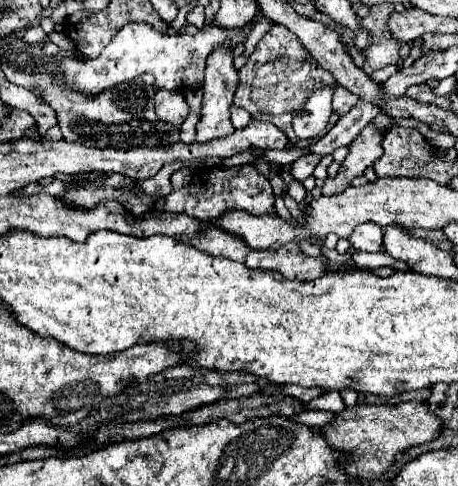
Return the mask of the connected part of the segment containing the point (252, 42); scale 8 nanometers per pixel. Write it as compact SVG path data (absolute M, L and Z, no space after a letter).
M262 16L262 18L264 19L258 21L249 32L243 52L243 55L246 57L249 57L249 55L252 54L258 41L260 41L264 35L274 26L274 22L272 20L265 19L267 18L265 16Z

